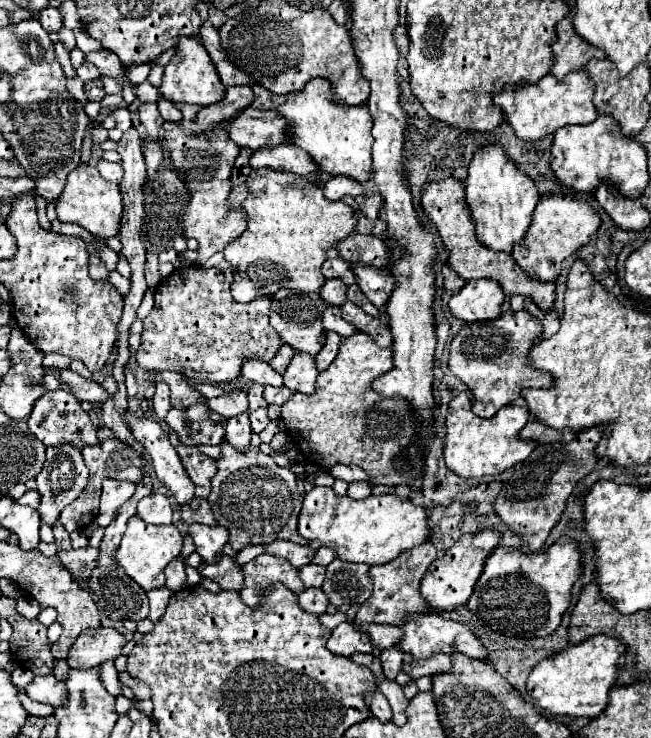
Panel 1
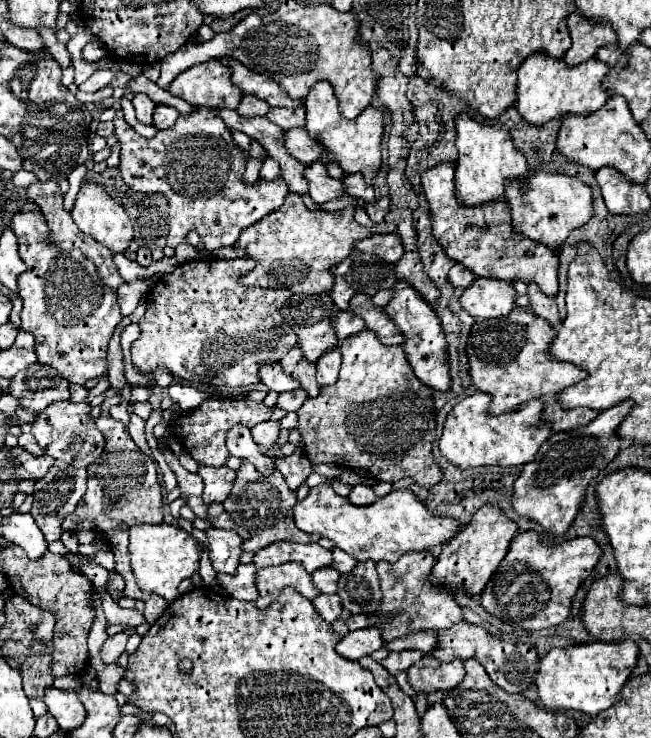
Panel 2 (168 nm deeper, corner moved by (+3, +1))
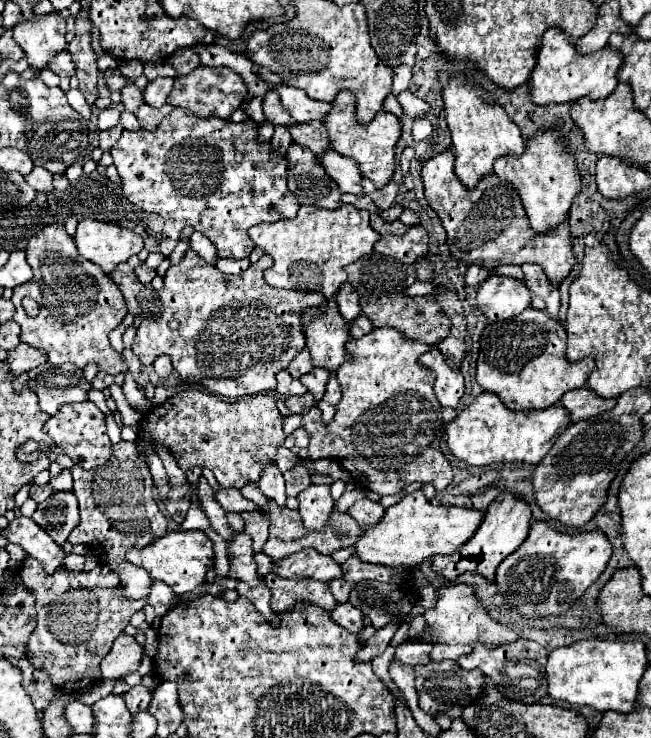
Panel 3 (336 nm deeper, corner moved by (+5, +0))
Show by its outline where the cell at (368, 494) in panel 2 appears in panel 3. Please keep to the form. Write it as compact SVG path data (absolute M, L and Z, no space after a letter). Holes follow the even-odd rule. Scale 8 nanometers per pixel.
M364 497L364 499L356 501L356 503L350 507L350 513L356 517L356 521L358 521L364 529L368 529L368 527L374 527L376 523L382 521L382 517L384 517L384 507L382 507L380 503L370 501L368 497Z

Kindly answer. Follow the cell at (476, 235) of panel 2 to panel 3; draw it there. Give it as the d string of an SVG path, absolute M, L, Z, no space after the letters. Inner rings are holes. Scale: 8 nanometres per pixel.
M446 149L424 165L422 181L424 195L430 207L438 213L442 227L448 233L450 253L456 259L468 265L484 265L488 269L496 269L502 263L540 263L554 285L560 285L576 265L568 221L562 221L552 231L536 233L530 227L518 191L512 187L512 183L500 179L498 175L486 175L480 185L468 189L460 183L460 179L456 179L454 153Z

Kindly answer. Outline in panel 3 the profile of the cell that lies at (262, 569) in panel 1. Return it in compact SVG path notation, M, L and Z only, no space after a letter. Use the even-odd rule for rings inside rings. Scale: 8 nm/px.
M268 573L264 583L272 591L272 609L276 613L288 613L296 603L312 603L326 611L334 611L338 605L326 583L316 583L312 579L300 583L298 579L282 579L276 573Z

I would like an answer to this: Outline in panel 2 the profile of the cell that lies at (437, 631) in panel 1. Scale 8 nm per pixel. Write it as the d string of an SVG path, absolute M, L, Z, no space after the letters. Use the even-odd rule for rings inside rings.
M458 622L452 628L436 630L434 634L436 634L436 640L438 640L438 646L430 652L434 658L438 658L442 662L450 662L454 658L460 658L460 660L474 658L486 668L492 682L496 682L506 692L526 690L526 686L532 682L532 678L538 670L538 654L534 650L534 646L512 644L512 642L498 640L498 638L490 636L486 630L482 630L480 626L474 626L470 622Z

